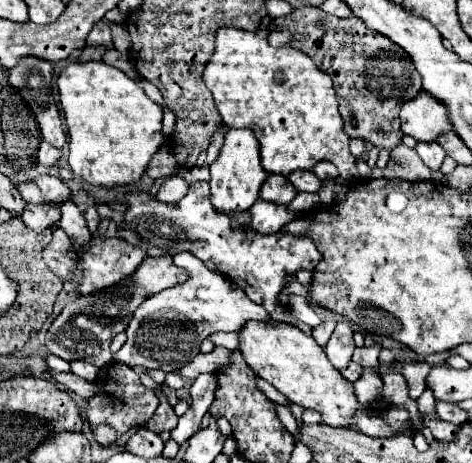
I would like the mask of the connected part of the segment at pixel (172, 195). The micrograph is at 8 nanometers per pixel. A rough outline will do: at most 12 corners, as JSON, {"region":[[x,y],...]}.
{"region":[[171,175],[161,183],[157,199],[177,203],[187,193],[187,181]]}

